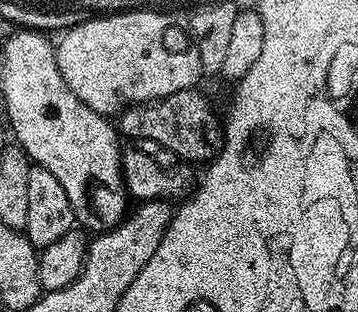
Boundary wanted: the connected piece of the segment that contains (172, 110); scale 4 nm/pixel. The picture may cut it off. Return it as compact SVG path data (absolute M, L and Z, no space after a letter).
M199 88L173 92L173 96L158 98L156 102L128 106L118 115L117 129L124 139L136 138L139 142L156 142L161 149L176 154L179 157L176 159L186 160L191 164L210 163L212 158L218 156L225 137L221 118L215 115L210 100Z

